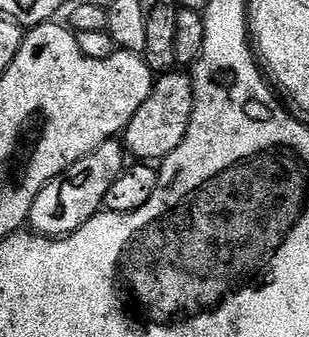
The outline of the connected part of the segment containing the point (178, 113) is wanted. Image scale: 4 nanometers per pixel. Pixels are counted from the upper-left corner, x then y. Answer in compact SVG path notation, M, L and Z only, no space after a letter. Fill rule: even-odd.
M171 70L159 75L144 106L140 106L132 122L128 122L124 133L124 148L135 161L161 162L177 150L180 142L184 142L184 134L188 134L194 113L194 81L182 72L185 71Z

